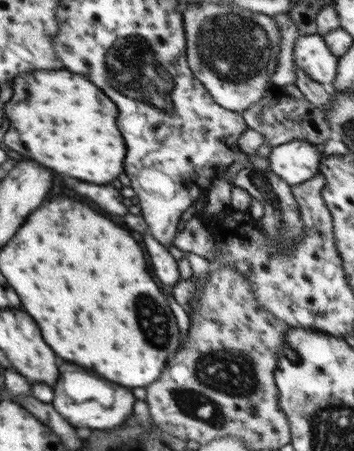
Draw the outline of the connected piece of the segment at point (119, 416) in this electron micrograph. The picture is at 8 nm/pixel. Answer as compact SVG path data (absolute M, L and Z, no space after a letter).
M60 376L58 384L54 386L54 402L52 404L54 404L56 412L60 412L76 428L86 426L92 430L96 428L114 430L133 414L136 398L128 388L122 388L118 384L112 384L112 386L114 386L114 404L110 408L104 408L102 404L98 404L94 400L76 404L72 398L68 398L64 394L64 380Z

